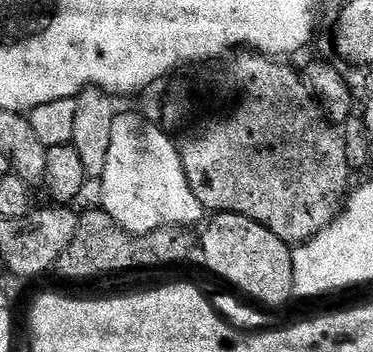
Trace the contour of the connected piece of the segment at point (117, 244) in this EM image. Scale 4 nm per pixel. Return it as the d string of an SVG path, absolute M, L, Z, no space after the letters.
M102 210L83 212L79 218L77 234L73 242L65 246L57 265L67 280L95 280L98 276L111 276L114 272L131 272L134 268L167 268L170 264L179 264L191 256L191 247L197 240L185 228L158 228L144 236L134 236L125 231L109 214Z

